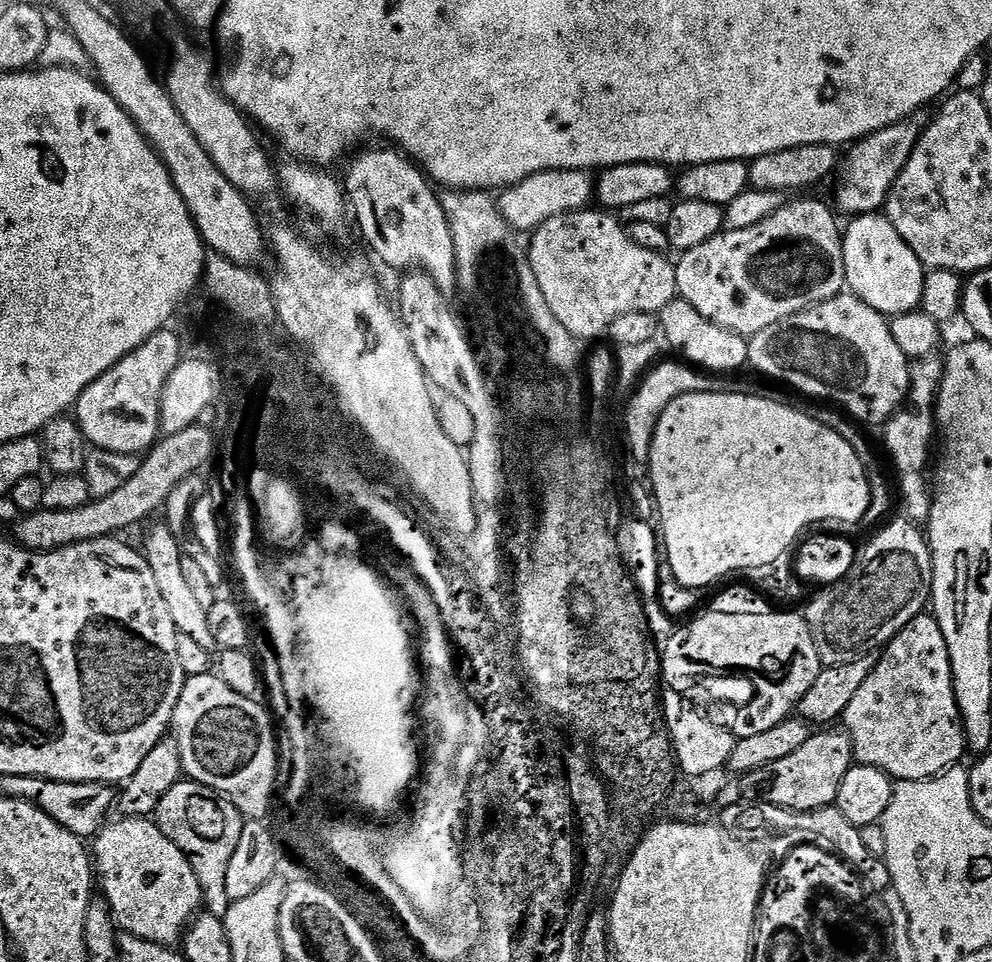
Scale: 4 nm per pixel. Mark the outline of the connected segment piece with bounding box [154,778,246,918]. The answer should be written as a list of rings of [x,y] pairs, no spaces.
[[[181,779],[158,802],[154,813],[154,822],[188,855],[190,866],[198,878],[198,886],[202,890],[203,907],[210,914],[223,917],[228,913],[229,898],[226,894],[226,870],[230,870],[230,858],[234,858],[234,849],[238,846],[238,838],[242,838],[246,820],[240,811],[225,796],[204,784],[194,780]]]

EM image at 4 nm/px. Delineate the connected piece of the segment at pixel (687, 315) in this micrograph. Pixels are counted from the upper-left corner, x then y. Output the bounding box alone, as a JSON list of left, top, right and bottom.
[658,300,749,374]

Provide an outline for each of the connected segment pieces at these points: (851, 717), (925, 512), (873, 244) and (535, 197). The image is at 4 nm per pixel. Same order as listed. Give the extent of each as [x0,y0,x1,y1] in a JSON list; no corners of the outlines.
[[842,616,968,782],[882,354,944,526],[844,215,925,316],[498,170,594,234]]

